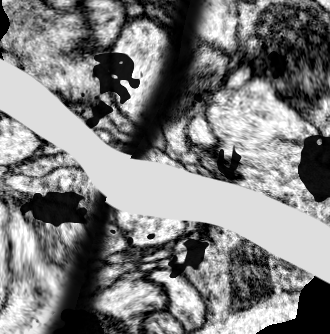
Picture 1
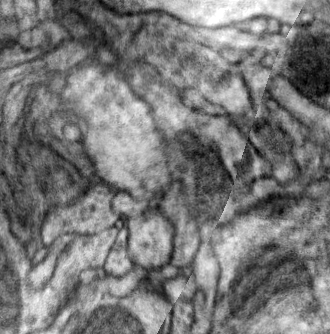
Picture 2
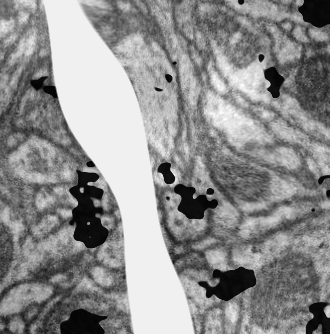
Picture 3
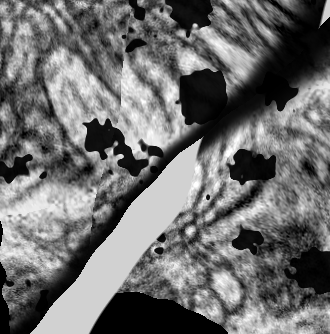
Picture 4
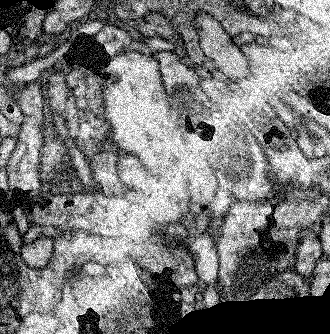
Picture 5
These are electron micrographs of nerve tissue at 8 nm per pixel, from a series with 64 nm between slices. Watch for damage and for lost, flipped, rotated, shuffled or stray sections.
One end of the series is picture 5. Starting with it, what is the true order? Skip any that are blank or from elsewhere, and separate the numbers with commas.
5, 2, 3, 4, 1

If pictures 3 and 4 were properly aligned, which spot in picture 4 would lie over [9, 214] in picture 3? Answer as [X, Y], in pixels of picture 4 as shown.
[37, 248]

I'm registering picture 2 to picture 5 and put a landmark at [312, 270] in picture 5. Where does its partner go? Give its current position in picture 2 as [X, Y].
[327, 285]

